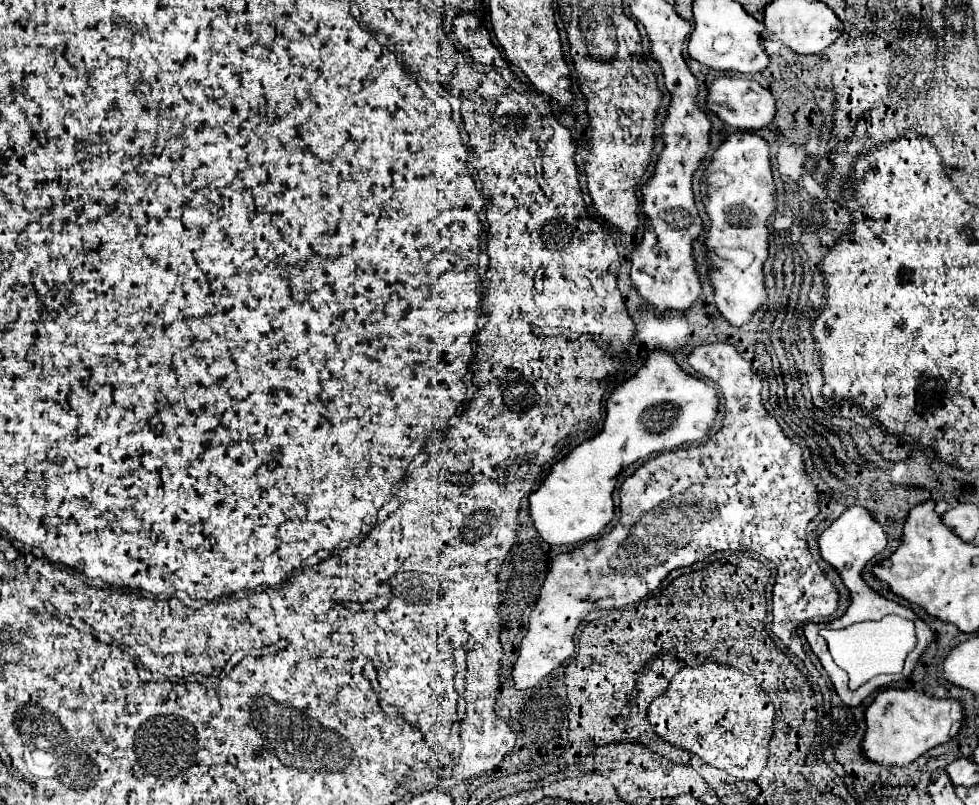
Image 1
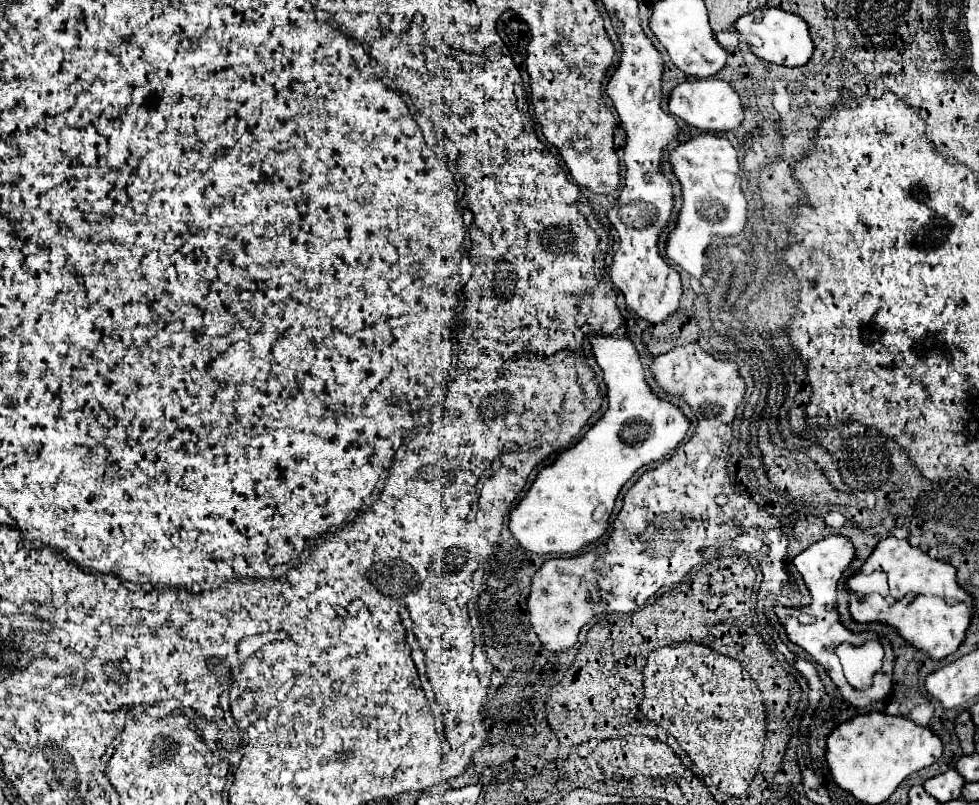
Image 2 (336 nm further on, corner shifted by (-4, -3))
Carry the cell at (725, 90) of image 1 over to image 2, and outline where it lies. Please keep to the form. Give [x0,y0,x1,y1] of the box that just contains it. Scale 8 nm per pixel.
[669,78,743,132]

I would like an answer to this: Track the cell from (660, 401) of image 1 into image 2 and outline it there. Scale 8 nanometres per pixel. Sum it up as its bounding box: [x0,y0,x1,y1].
[509,336,691,554]

